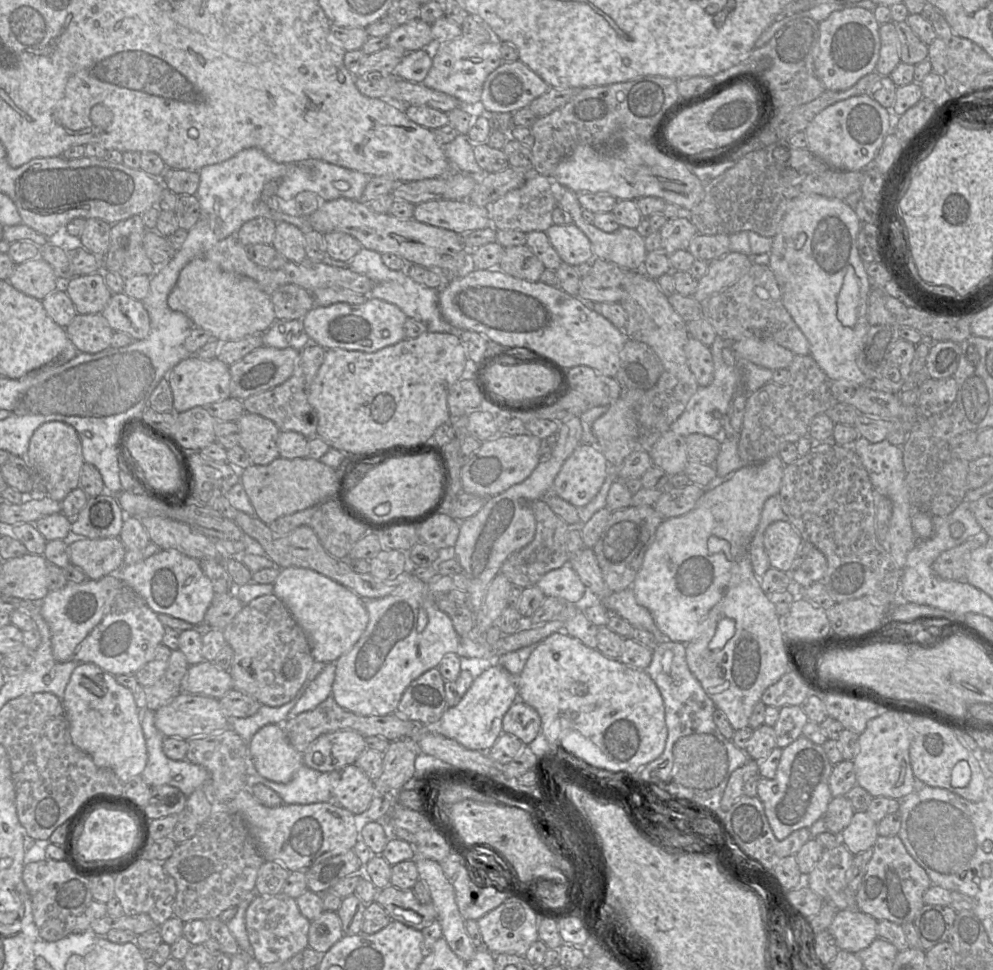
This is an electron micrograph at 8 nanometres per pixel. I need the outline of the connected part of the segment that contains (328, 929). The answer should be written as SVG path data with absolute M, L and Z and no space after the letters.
M326 911L310 923L309 947L325 954L344 936L342 922L337 912Z

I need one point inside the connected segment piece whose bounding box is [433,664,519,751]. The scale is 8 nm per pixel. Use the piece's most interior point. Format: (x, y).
(475, 722)

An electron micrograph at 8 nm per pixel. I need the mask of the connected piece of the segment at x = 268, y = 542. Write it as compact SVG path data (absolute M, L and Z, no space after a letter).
M241 511L238 512L233 521L247 536L260 544L265 555L280 569L298 567L314 570L354 591L362 599L383 598L391 594L399 585L401 577L391 581L381 581L371 574L356 573L348 560L340 560L331 556L323 548L317 535L309 526L299 526L287 535L279 536L258 517L250 516Z

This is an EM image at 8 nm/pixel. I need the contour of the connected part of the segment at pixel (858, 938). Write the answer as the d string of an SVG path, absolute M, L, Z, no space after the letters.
M840 910L827 929L840 950L858 953L878 938L878 921L860 910Z

